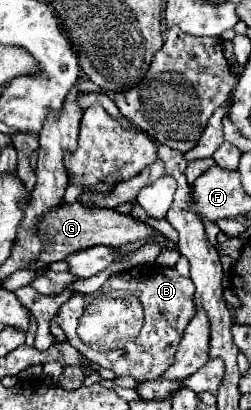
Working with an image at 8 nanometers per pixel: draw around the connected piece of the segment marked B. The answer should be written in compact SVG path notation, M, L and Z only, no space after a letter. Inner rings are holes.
M137 266L129 268L125 272L119 272L111 276L105 282L105 288L123 288L131 294L137 294L145 308L145 324L141 328L141 334L129 342L129 346L123 346L121 350L113 350L113 354L97 354L89 350L89 346L81 346L81 338L77 338L77 318L81 318L83 304L89 302L89 294L73 294L57 312L55 322L65 330L67 342L75 346L87 360L91 360L97 366L113 370L117 376L133 376L135 380L155 380L159 378L175 358L175 350L183 338L185 326L189 324L189 318L195 314L195 304L193 304L193 282L185 276L181 276L175 268L165 268L165 266Z

